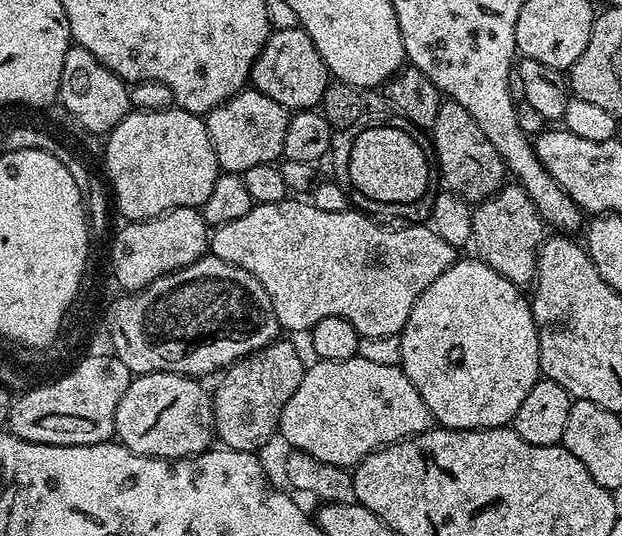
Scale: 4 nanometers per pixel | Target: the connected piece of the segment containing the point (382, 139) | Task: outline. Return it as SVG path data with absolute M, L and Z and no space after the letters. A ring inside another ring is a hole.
M369 126L366 128L358 129L357 133L352 135L351 141L353 142L349 146L349 182L362 194L365 198L370 198L373 202L386 202L389 206L401 206L404 202L417 202L425 194L425 189L429 186L429 166L431 170L431 162L425 159L425 150L408 134L408 129L400 130L397 126Z

